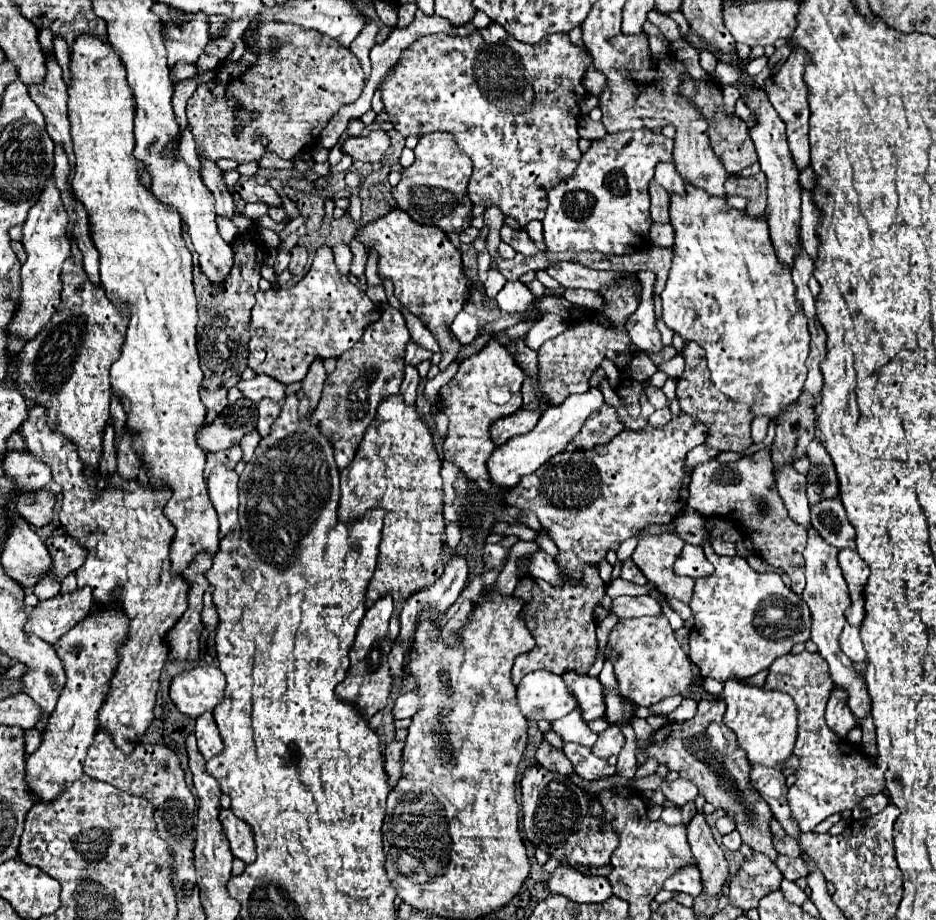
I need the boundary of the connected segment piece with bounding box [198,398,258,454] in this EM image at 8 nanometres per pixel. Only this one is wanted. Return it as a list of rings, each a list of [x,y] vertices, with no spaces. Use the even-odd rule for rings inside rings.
[[[240,398],[234,406],[228,406],[224,412],[220,412],[214,422],[200,428],[198,440],[202,450],[208,454],[236,446],[244,434],[256,428],[256,420],[256,404],[248,398]]]

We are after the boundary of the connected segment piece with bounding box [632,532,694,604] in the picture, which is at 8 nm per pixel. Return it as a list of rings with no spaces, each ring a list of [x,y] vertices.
[[[676,532],[662,534],[638,534],[638,546],[632,554],[634,564],[642,570],[642,574],[658,586],[662,594],[674,596],[684,604],[692,598],[694,580],[688,576],[676,576],[672,564],[682,552],[684,542],[676,536]]]

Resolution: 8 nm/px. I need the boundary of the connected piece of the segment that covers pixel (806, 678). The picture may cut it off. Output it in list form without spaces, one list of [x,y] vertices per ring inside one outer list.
[[[818,652],[784,654],[770,666],[770,674],[764,684],[766,690],[788,692],[794,698],[800,712],[798,740],[794,744],[794,756],[798,756],[800,764],[794,774],[796,782],[786,794],[792,818],[798,822],[800,832],[814,830],[814,826],[830,814],[852,810],[866,796],[878,794],[886,788],[884,776],[880,774],[876,764],[866,754],[854,754],[850,742],[846,742],[828,728],[824,712],[832,686],[834,682],[828,674],[828,664]]]

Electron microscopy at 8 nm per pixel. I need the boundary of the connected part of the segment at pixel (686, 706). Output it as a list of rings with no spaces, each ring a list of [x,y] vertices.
[[[682,700],[682,704],[668,716],[670,722],[686,722],[694,718],[696,714],[696,702],[694,700]]]

